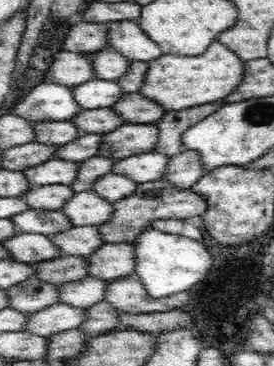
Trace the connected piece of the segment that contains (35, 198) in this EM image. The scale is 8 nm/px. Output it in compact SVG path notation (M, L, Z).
M68 185L33 186L22 197L33 209L60 211L67 199L74 194Z

